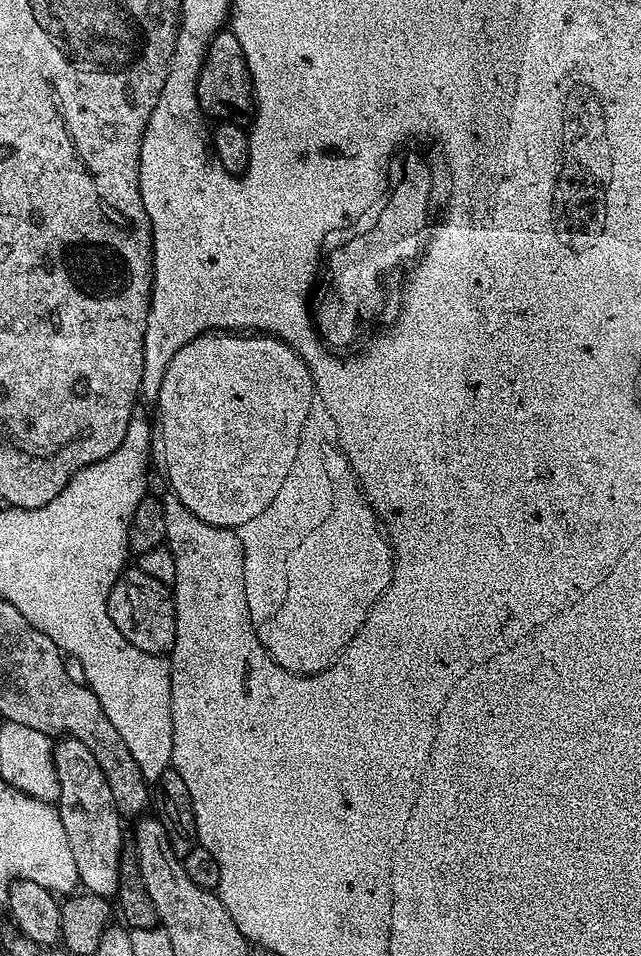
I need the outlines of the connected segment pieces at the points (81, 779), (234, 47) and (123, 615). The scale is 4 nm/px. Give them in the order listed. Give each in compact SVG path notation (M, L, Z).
M78 738L57 739L52 753L60 783L60 817L66 830L66 842L70 842L70 854L74 854L74 866L78 866L80 884L96 896L115 897L120 881L120 843L124 836L120 833L122 817L114 803L110 782L106 782L106 774L102 774L102 766L98 766L94 754L90 754L90 749L78 742Z
M221 30L212 37L196 79L196 97L200 103L200 111L205 117L216 122L247 125L254 116L254 89L252 79L246 66L246 58L242 54L242 46L238 46L238 38L230 30Z
M138 568L127 569L111 588L108 613L119 633L138 650L152 656L171 653L176 637L176 609L173 593L167 585Z

